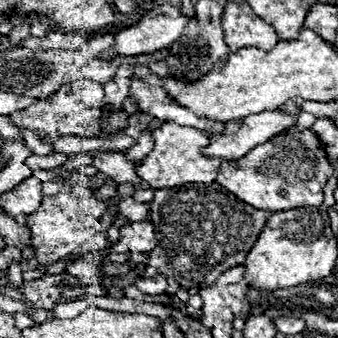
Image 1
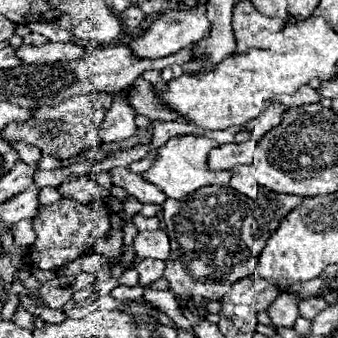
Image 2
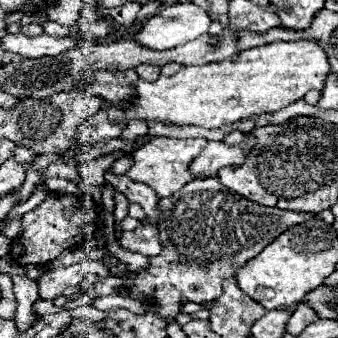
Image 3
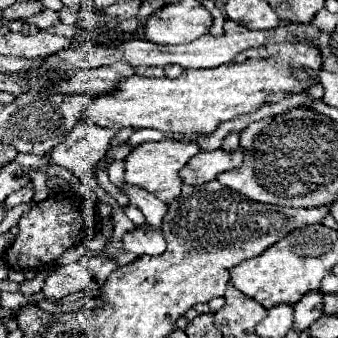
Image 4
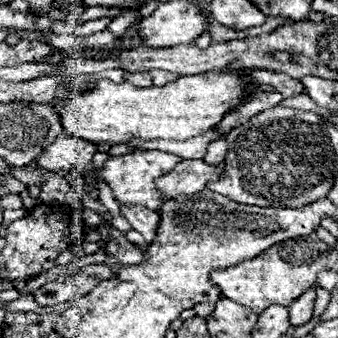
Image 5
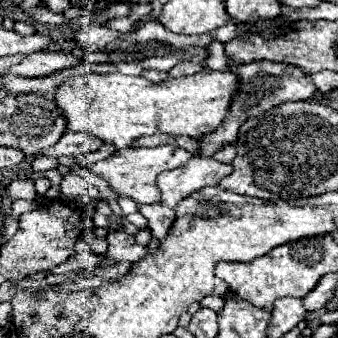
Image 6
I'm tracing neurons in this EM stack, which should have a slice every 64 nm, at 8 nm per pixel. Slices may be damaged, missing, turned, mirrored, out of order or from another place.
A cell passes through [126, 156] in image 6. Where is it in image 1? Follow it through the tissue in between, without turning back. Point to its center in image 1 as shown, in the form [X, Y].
[177, 158]

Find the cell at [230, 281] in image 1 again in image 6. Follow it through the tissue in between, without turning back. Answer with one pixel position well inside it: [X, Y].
[242, 327]

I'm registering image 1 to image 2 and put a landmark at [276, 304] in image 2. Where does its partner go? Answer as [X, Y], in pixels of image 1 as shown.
[254, 316]

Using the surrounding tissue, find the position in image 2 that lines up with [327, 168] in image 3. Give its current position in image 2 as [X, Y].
[337, 149]

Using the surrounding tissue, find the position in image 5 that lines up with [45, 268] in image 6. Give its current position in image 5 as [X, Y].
[35, 276]

